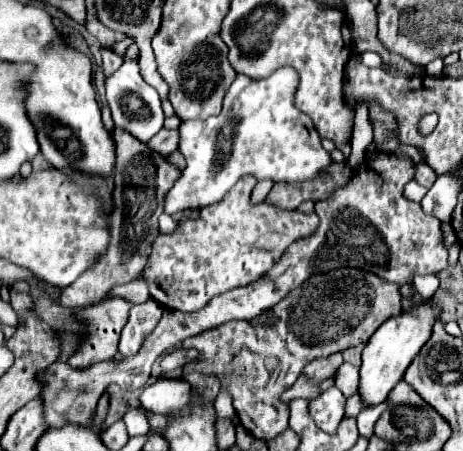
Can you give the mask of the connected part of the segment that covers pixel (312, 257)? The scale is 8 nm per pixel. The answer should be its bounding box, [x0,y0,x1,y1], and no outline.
[41,153,447,427]

